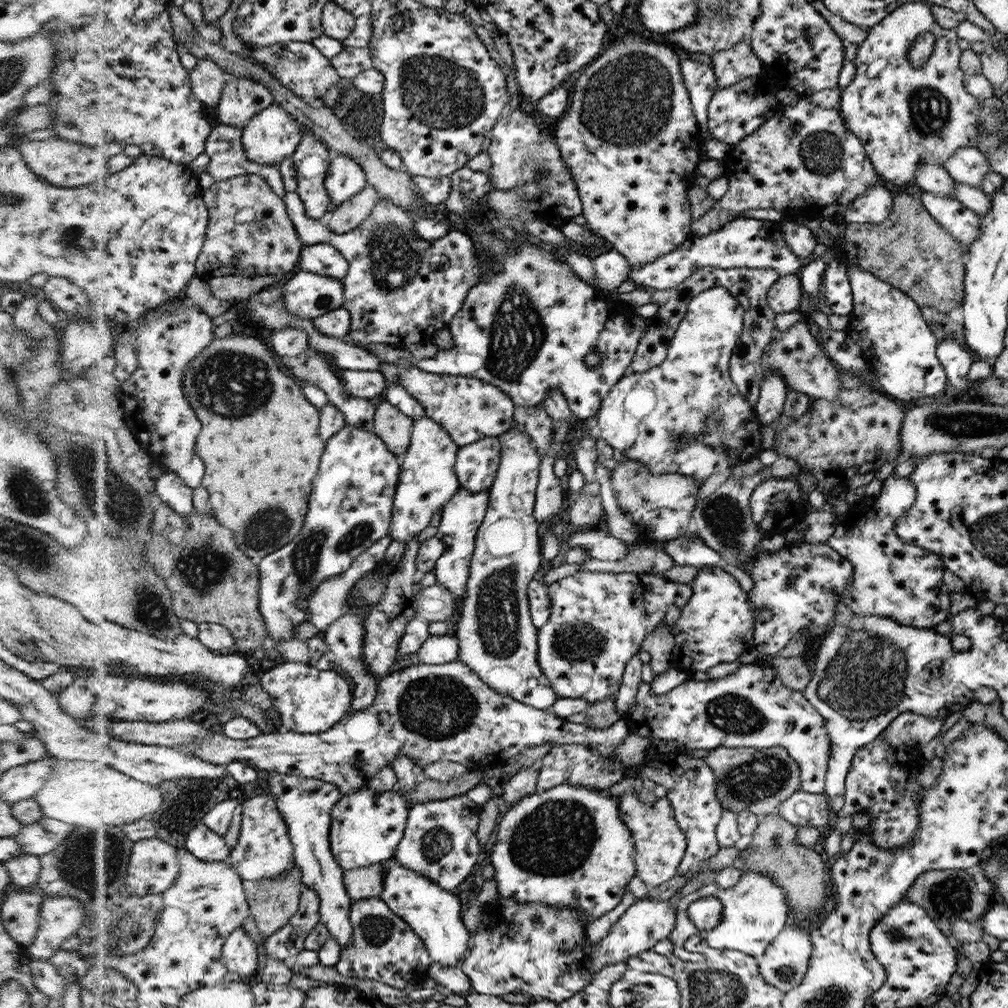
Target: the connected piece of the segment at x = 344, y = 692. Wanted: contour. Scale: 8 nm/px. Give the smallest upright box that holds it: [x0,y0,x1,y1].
[262,661,354,734]

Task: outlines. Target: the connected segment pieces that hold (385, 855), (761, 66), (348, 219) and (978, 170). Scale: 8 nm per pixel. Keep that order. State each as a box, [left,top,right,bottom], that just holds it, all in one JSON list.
[[331,787,411,871],[712,38,768,90],[330,185,380,234],[944,146,993,187]]

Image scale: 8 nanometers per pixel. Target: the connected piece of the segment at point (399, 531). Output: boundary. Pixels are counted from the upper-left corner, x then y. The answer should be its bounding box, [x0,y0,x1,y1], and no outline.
[389,416,461,542]

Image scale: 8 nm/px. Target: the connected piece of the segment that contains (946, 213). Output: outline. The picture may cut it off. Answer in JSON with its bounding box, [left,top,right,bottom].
[920,191,981,254]

